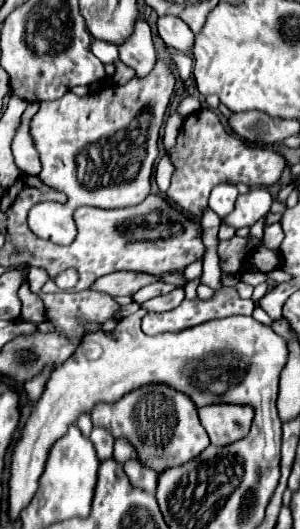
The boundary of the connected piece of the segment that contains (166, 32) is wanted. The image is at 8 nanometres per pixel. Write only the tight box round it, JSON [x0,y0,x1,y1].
[157,16,195,52]

